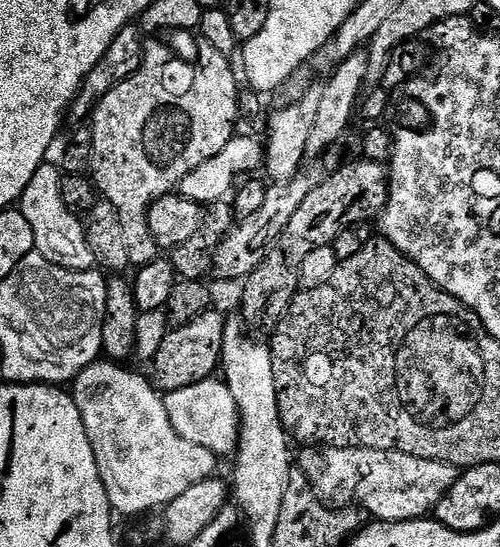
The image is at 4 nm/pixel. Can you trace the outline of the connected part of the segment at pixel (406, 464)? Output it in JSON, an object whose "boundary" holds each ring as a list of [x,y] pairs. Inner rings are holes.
{"boundary":[[[330,448],[326,455],[310,454],[303,460],[302,466],[314,485],[313,493],[323,503],[338,508],[355,501],[366,511],[371,519],[379,522],[416,522],[425,519],[443,498],[448,488],[456,484],[460,473],[459,467],[446,462],[424,460],[420,456],[408,456],[395,450],[363,450],[361,448]]]}

